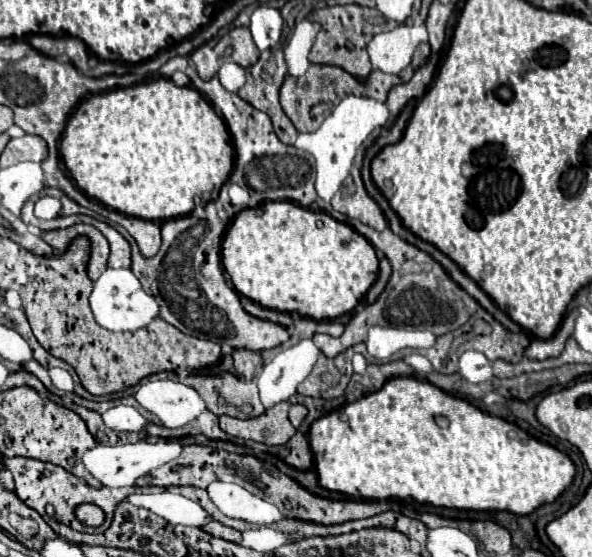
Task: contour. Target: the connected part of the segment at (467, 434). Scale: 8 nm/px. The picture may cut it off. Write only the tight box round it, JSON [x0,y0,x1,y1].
[309,376,575,516]

